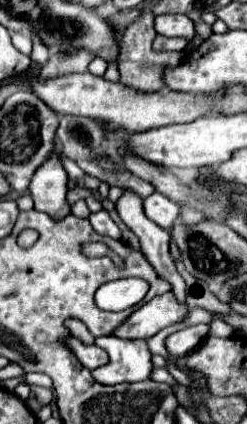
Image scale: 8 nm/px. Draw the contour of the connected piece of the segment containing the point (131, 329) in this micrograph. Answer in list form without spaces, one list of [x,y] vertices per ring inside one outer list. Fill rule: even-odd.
[[[167,292],[163,296],[155,296],[143,308],[133,312],[113,334],[127,340],[135,338],[147,340],[155,336],[159,330],[183,322],[187,318],[187,312],[189,312],[187,304],[179,304],[173,292]]]

